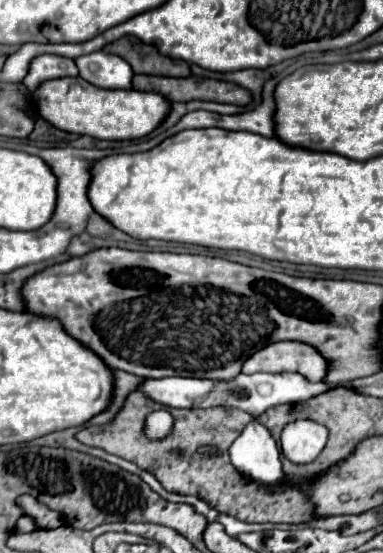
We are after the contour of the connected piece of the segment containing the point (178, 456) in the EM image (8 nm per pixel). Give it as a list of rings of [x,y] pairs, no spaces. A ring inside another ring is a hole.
[[[130,392],[122,410],[114,416],[110,424],[82,428],[74,438],[86,446],[102,448],[108,454],[120,456],[124,460],[134,462],[136,466],[150,470],[156,480],[168,490],[176,494],[194,494],[200,500],[206,500],[214,510],[234,516],[242,522],[308,522],[314,518],[314,510],[310,500],[304,496],[300,488],[288,488],[284,492],[272,494],[268,486],[242,476],[228,458],[228,448],[240,436],[244,426],[248,424],[248,414],[234,408],[164,408],[162,404],[150,402],[144,394]],[[154,410],[168,410],[174,418],[172,432],[166,438],[150,440],[144,434],[146,416]],[[200,446],[216,446],[216,454],[200,454]]]

